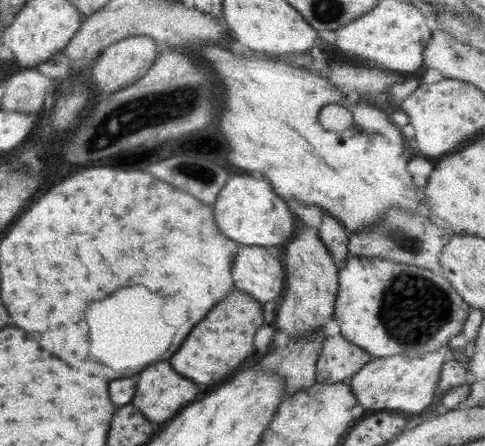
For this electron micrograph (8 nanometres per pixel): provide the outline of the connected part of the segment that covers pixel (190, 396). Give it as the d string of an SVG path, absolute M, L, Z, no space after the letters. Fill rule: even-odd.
M157 362L155 366L141 372L141 378L137 382L137 392L135 392L135 398L133 398L131 404L135 408L139 408L139 412L147 420L161 422L161 426L163 426L163 422L165 420L170 421L181 408L185 408L185 404L195 402L197 394L199 394L197 384L193 384L191 380L185 380L183 376L179 376L167 362Z

